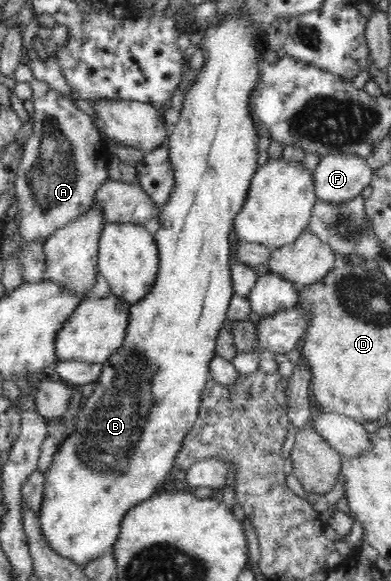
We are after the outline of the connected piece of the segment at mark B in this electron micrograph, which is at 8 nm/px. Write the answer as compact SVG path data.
M231 16L228 20L221 20L218 24L206 29L199 47L205 49L206 57L203 67L196 77L196 83L186 91L182 111L178 115L178 121L167 139L169 146L170 163L174 170L175 185L170 199L165 203L160 212L158 231L155 233L156 244L158 245L160 267L156 275L156 283L152 291L146 295L142 301L138 301L129 307L129 320L126 326L125 338L122 342L123 347L110 355L110 359L104 363L100 375L97 377L94 391L86 401L86 407L80 411L74 429L67 429L67 436L58 445L49 469L44 472L45 482L43 487L44 499L39 511L39 522L42 533L48 545L62 557L76 562L78 565L90 563L92 559L98 559L104 553L110 553L114 542L120 533L119 527L124 519L124 514L138 503L150 499L156 494L156 487L168 477L169 471L175 465L178 450L182 447L182 442L186 434L195 426L199 419L199 407L203 398L203 391L208 381L212 378L210 373L210 361L216 357L217 337L222 326L225 326L227 311L230 301L234 297L234 282L232 282L230 259L231 245L230 233L234 230L234 219L245 204L246 196L249 192L250 182L258 169L257 143L263 140L257 132L254 120L249 108L249 99L254 89L258 76L258 62L262 61L262 51L266 48L263 39L253 39L252 22L246 16Z

